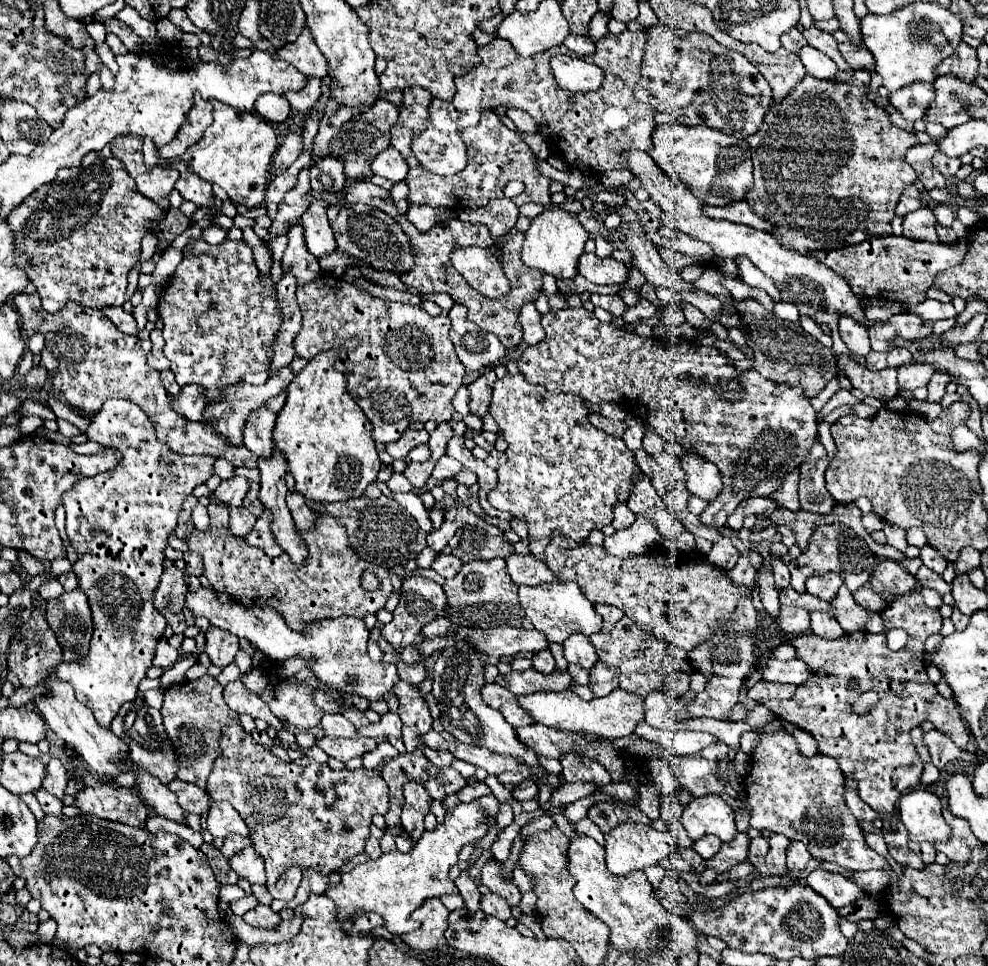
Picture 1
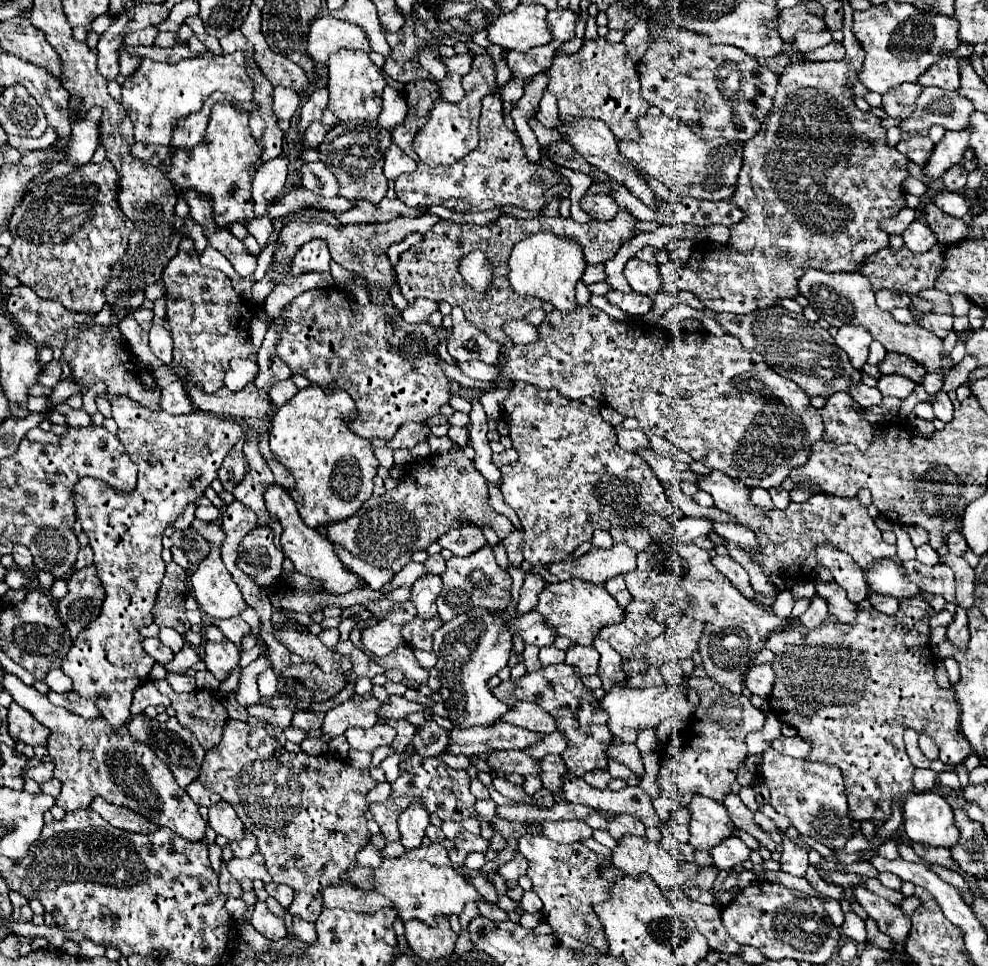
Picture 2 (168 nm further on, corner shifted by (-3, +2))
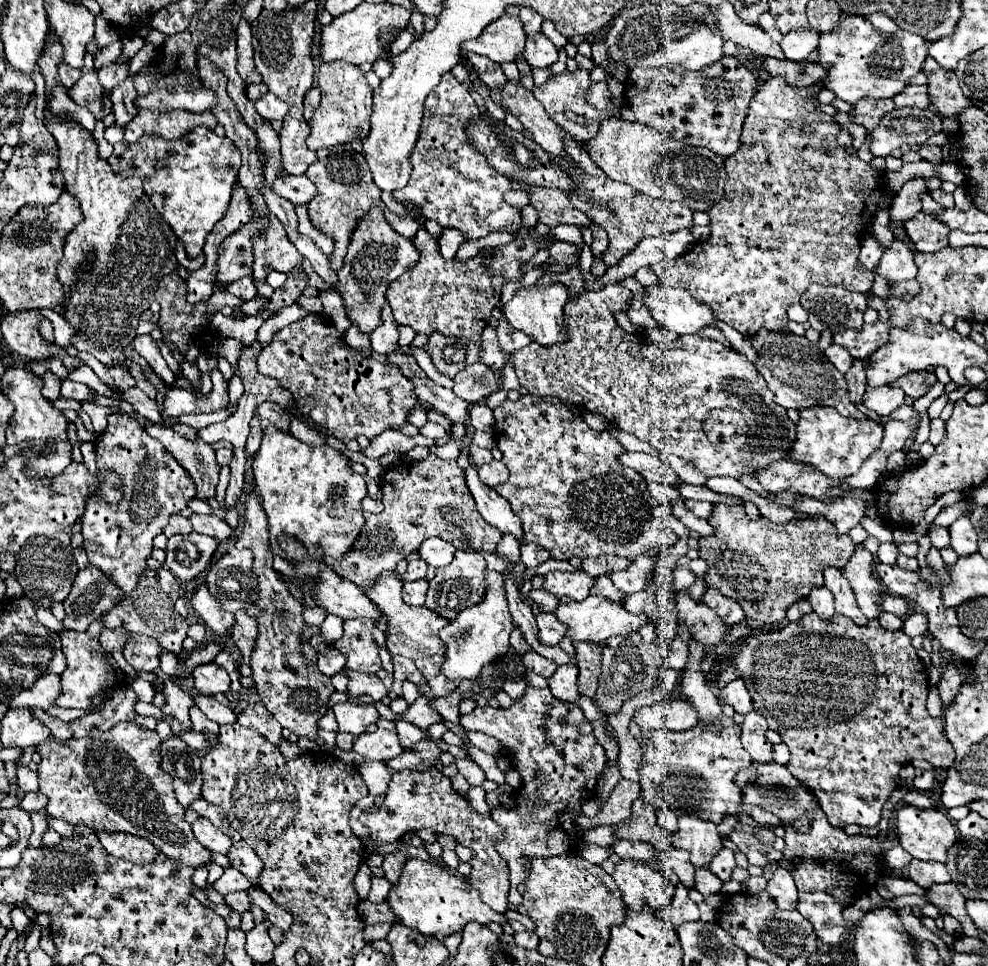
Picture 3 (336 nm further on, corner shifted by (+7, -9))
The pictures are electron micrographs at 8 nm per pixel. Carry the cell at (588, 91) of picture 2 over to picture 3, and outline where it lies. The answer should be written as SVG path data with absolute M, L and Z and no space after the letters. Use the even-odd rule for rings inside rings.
M579 68L579 70L575 70L575 72L563 72L563 74L551 76L551 78L549 78L549 84L541 84L541 86L537 86L537 88L533 90L535 98L537 98L545 108L549 108L549 116L557 122L557 126L565 128L567 134L573 136L577 142L585 142L585 140L593 138L593 136L597 134L599 124L601 124L605 118L613 116L613 114L601 112L601 110L597 110L597 108L593 108L591 104L585 102L585 92L587 92L587 88L589 88L591 84L593 84L593 82L589 80L589 72L585 72L585 70ZM565 108L573 110L575 114L581 114L587 124L573 124L573 122L569 122L569 120L563 116L563 110L565 110Z

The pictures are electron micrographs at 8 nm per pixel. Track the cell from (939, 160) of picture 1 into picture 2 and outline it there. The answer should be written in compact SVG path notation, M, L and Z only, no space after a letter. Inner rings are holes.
M955 165L955 167L949 167L943 175L943 183L949 191L957 191L957 193L963 193L965 189L965 181L967 181L967 171L963 165Z

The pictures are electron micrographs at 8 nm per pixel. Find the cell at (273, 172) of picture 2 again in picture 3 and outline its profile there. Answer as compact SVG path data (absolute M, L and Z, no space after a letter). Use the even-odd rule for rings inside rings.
M259 214L255 220L241 226L235 234L227 236L217 250L217 276L215 286L225 288L237 278L251 276L253 270L253 246L251 238L265 230L267 218Z

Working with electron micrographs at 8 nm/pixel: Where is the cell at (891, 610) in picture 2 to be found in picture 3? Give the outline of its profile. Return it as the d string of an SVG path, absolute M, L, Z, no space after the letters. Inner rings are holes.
M883 612L883 614L879 616L879 622L881 622L881 626L883 626L885 630L891 630L891 632L903 628L903 620L897 618L897 616L893 616L893 614L889 614L889 612Z

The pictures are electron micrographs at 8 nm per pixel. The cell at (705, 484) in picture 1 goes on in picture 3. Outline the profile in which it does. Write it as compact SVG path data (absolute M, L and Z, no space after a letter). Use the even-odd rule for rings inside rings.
M715 504L713 514L709 516L709 524L713 526L713 534L699 538L699 558L707 562L707 572L703 576L705 586L717 586L721 594L737 600L745 616L757 624L783 622L785 612L793 602L807 598L813 588L821 586L823 570L827 566L835 566L839 570L845 568L855 550L853 540L849 536L837 536L835 526L823 516L793 520L787 524L773 524L767 518L759 518L753 522L747 518L743 506Z

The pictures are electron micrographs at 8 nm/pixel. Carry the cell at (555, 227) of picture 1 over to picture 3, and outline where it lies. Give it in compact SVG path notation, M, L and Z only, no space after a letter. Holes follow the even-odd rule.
M555 282L549 288L527 286L527 288L519 288L517 290L517 294L513 296L513 300L509 300L503 306L503 312L505 312L507 322L513 328L525 332L533 342L537 342L541 346L553 346L553 344L561 344L561 342L567 340L567 326L563 326L563 322L565 322L563 308L565 308L567 300L569 300L567 290L559 282Z

